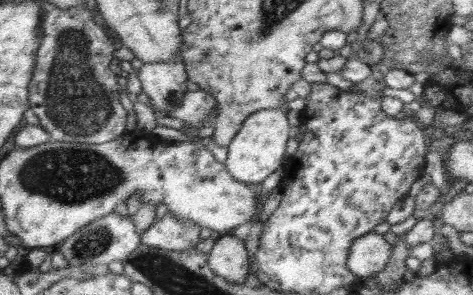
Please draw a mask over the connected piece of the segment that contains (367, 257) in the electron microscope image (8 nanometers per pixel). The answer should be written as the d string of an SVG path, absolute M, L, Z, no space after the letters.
M367 233L353 240L347 267L358 277L373 278L385 268L394 246L382 234Z

